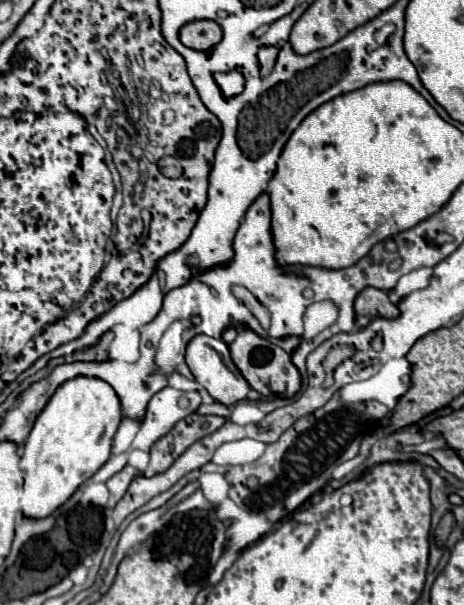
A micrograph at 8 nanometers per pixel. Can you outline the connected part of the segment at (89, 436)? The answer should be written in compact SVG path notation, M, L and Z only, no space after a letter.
M76 376L58 386L44 410L38 414L24 444L22 512L30 518L44 518L60 508L82 482L106 464L114 432L122 418L124 414L118 394L104 380Z

